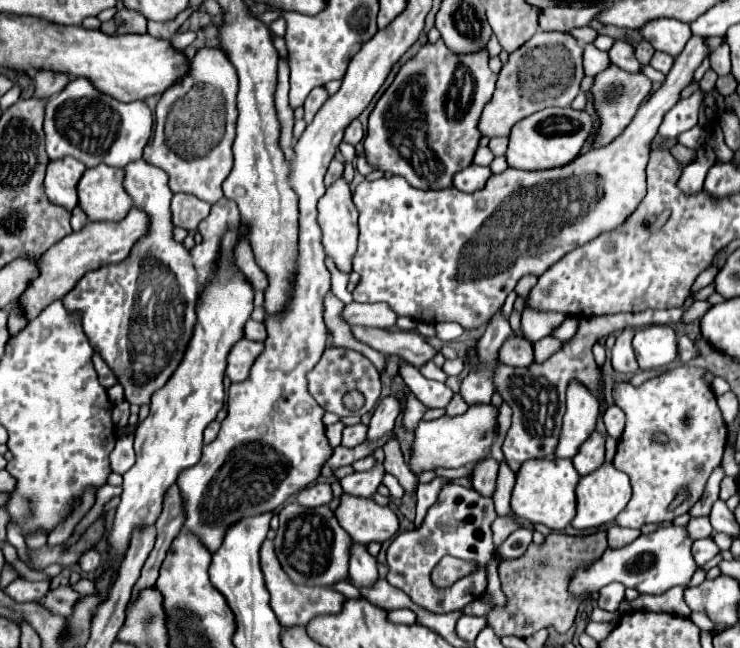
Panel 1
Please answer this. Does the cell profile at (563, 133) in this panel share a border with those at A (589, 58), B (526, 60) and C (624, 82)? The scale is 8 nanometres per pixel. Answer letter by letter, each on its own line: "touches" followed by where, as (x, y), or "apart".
A: apart
B: touches (533, 113)
C: touches (597, 131)

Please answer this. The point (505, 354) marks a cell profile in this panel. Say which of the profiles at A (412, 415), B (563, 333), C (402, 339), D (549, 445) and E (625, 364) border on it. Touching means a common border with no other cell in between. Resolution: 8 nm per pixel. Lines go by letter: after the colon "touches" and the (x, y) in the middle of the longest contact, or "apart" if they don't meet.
A: apart
B: apart
C: apart
D: touches (513, 366)
E: apart

